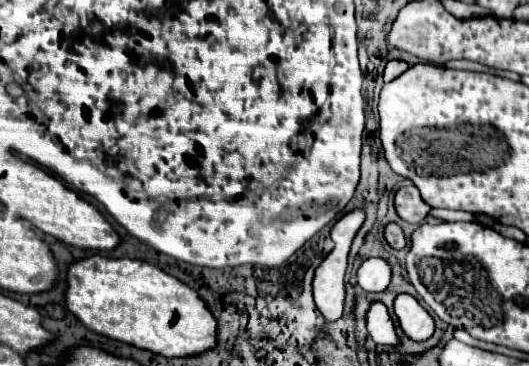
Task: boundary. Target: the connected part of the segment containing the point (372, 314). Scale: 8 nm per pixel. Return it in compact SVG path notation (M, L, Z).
M371 301L367 311L367 331L375 343L397 345L397 335L387 307L381 301Z

